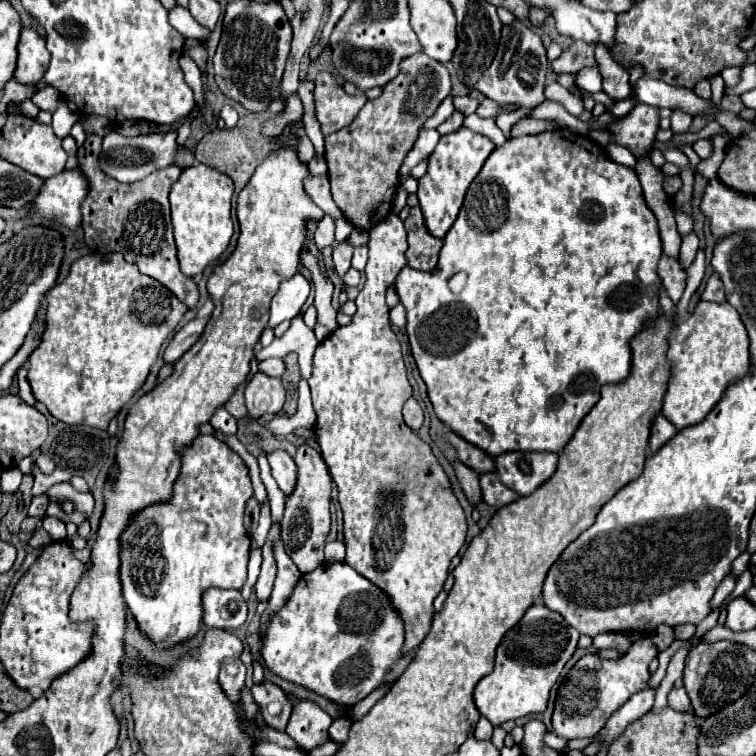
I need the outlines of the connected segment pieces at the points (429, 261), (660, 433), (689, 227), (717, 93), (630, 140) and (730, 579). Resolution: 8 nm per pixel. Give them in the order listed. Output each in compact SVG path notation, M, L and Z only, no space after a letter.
M419 206L411 208L409 218L405 220L405 230L409 236L409 248L405 252L407 264L415 270L425 270L425 272L435 270L443 240L431 236L431 232L425 226Z
M657 414L651 426L651 436L649 436L649 450L655 452L661 448L663 442L667 442L673 434L677 434L675 424L671 424L663 414Z
M675 210L675 216L677 216L677 228L679 228L679 234L681 234L681 236L691 234L691 232L693 232L693 218L689 218L687 214L677 212L677 210Z
M719 74L713 76L713 78L710 78L709 81L710 81L711 90L712 90L711 100L713 100L715 104L719 105L724 96L724 88L725 88L724 81L721 75Z
M637 104L623 120L607 126L613 132L613 142L627 146L635 156L651 152L659 126L659 108Z
M729 574L729 576L719 584L719 588L717 588L717 592L715 592L713 600L711 600L711 606L717 608L717 606L719 606L719 604L733 592L735 584L737 584L737 576L731 576L731 574Z

